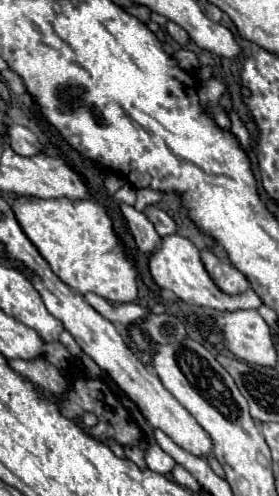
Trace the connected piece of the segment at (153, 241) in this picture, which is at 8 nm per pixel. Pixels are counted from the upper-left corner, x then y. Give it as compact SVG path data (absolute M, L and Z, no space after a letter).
M120 205L124 217L128 219L128 227L136 239L136 245L140 251L144 251L146 255L152 255L152 251L156 251L156 247L160 247L160 235L156 233L156 229L152 227L152 221L142 213L136 211L132 205Z

